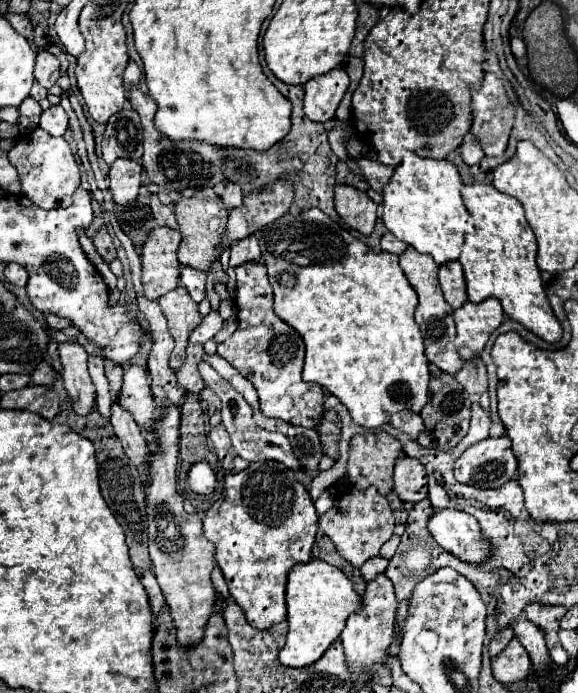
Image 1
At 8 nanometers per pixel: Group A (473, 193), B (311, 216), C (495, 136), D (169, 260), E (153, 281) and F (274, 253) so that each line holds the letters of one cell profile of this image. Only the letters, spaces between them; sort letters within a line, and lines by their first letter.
A
B F
C
D E

